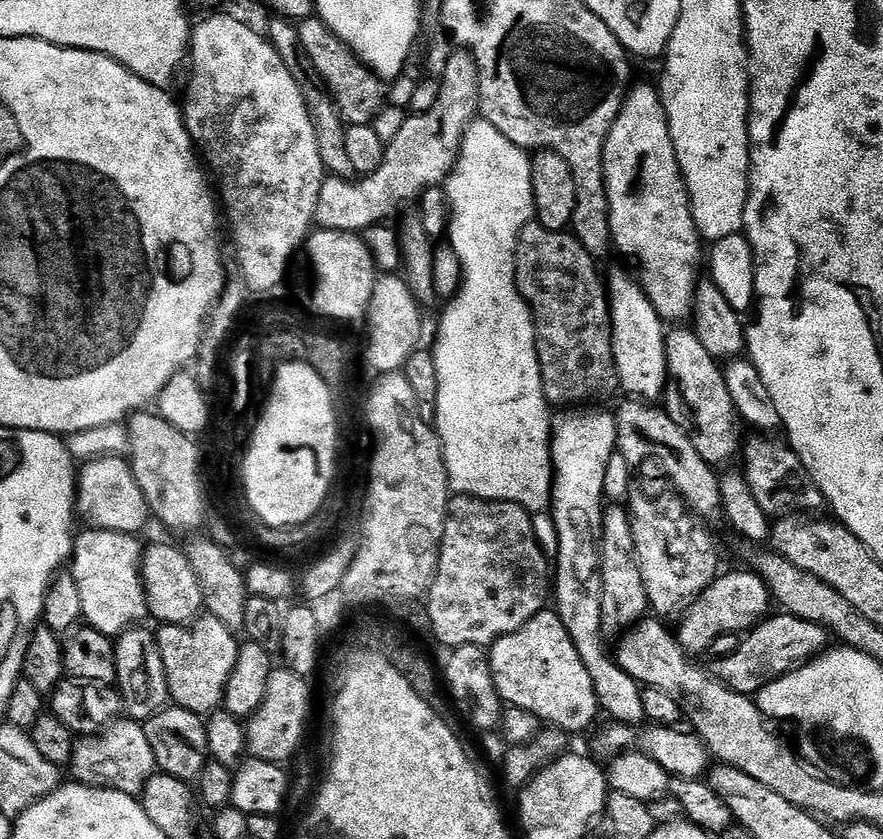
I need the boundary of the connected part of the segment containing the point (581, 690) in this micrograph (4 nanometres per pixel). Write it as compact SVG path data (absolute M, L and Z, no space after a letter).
M556 610L540 612L530 618L526 626L514 630L514 634L498 638L487 649L487 654L494 686L505 705L530 710L530 714L537 716L545 725L560 728L569 734L586 731L595 722L596 715L601 715L602 709L596 697L594 682L590 682L590 670L582 666L574 642L571 641L570 634Z

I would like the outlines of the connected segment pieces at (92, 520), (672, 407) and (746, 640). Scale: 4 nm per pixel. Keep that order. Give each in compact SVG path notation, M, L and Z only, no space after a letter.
M123 455L99 456L79 469L76 482L76 512L88 528L111 532L139 533L139 528L150 520L150 509L143 490L132 473L131 463Z
M691 327L673 328L676 329L673 332L671 329L664 338L670 383L662 397L662 407L687 434L700 457L710 465L721 466L735 456L737 459L742 448L741 425L734 402L730 402L730 390L726 390L724 369L710 354L706 354Z
M772 614L761 620L741 639L738 650L732 654L726 654L726 658L713 659L710 665L712 675L730 690L743 696L755 697L767 684L793 672L829 647L830 633L827 628L797 616L779 615Z

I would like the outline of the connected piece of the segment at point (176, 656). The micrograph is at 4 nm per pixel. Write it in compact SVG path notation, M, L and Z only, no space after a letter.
M201 614L188 624L166 624L155 633L156 645L166 666L166 682L171 703L204 718L224 703L226 682L238 660L241 641L218 618Z

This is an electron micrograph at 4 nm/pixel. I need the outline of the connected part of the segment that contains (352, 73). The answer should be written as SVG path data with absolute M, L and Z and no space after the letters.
M313 14L306 20L296 24L300 49L310 58L314 70L320 76L330 95L336 103L336 109L345 125L372 124L384 104L385 81L375 76L349 48L336 37L327 26L320 21L319 16Z

